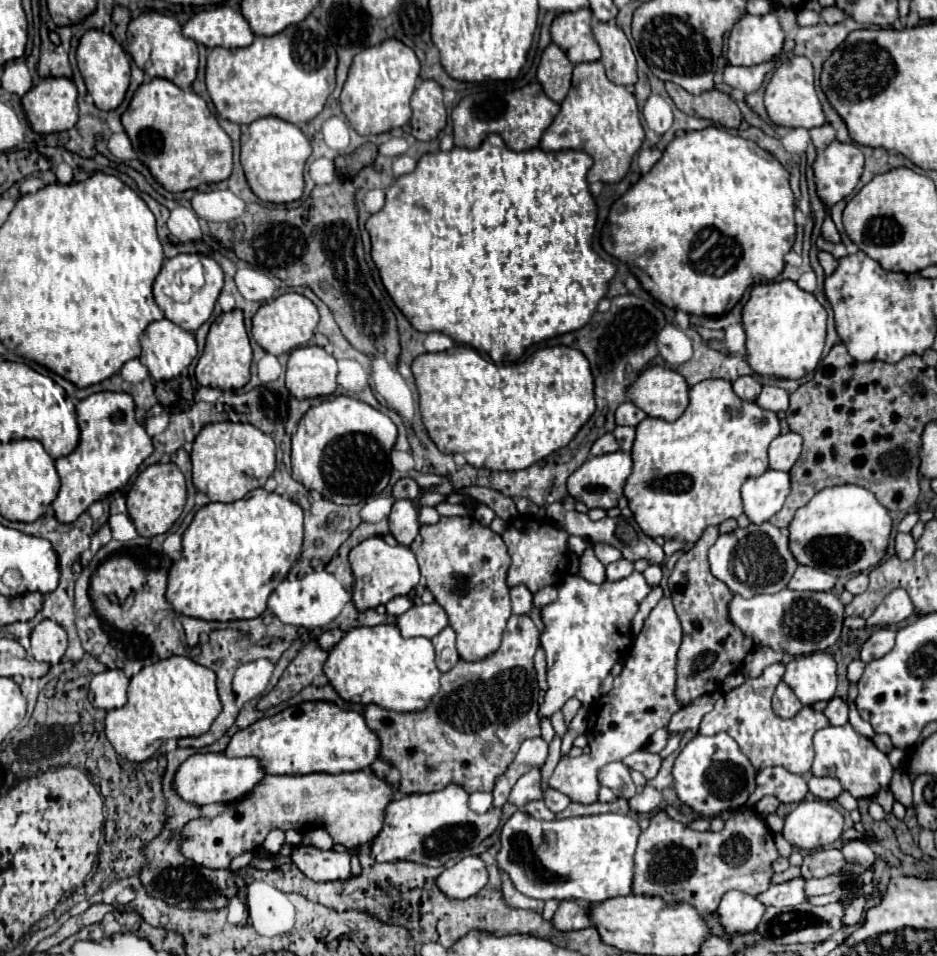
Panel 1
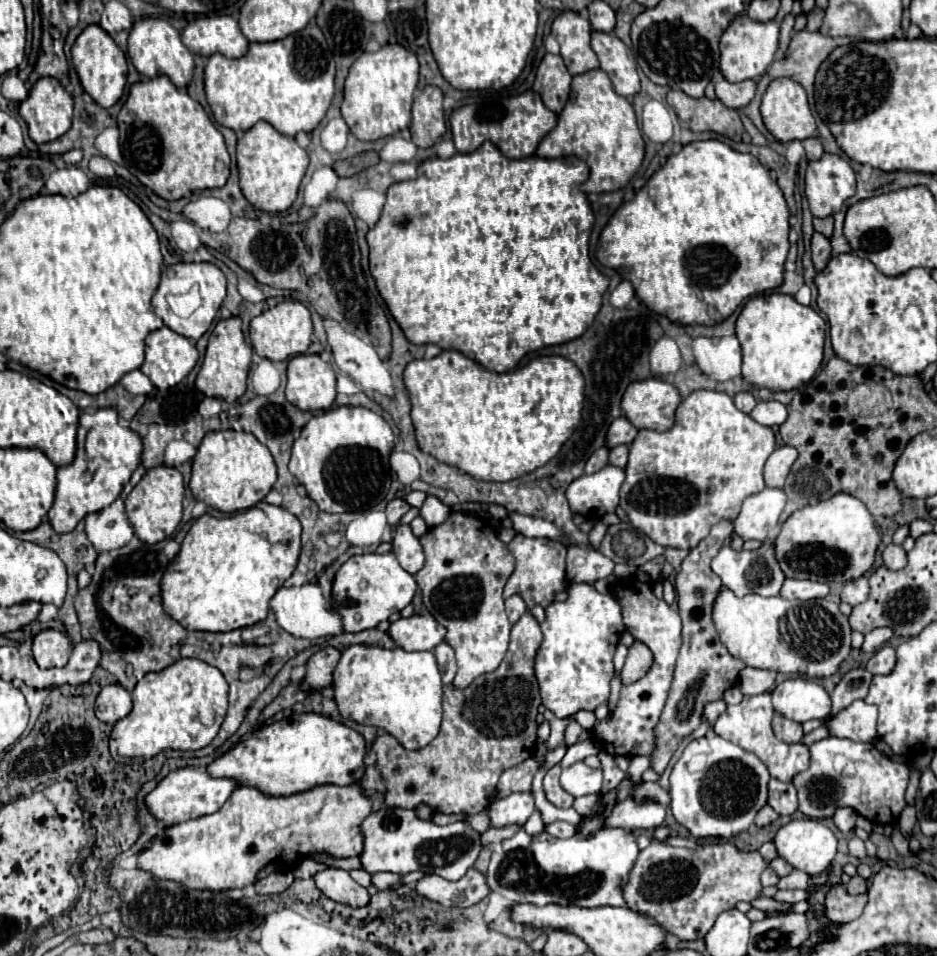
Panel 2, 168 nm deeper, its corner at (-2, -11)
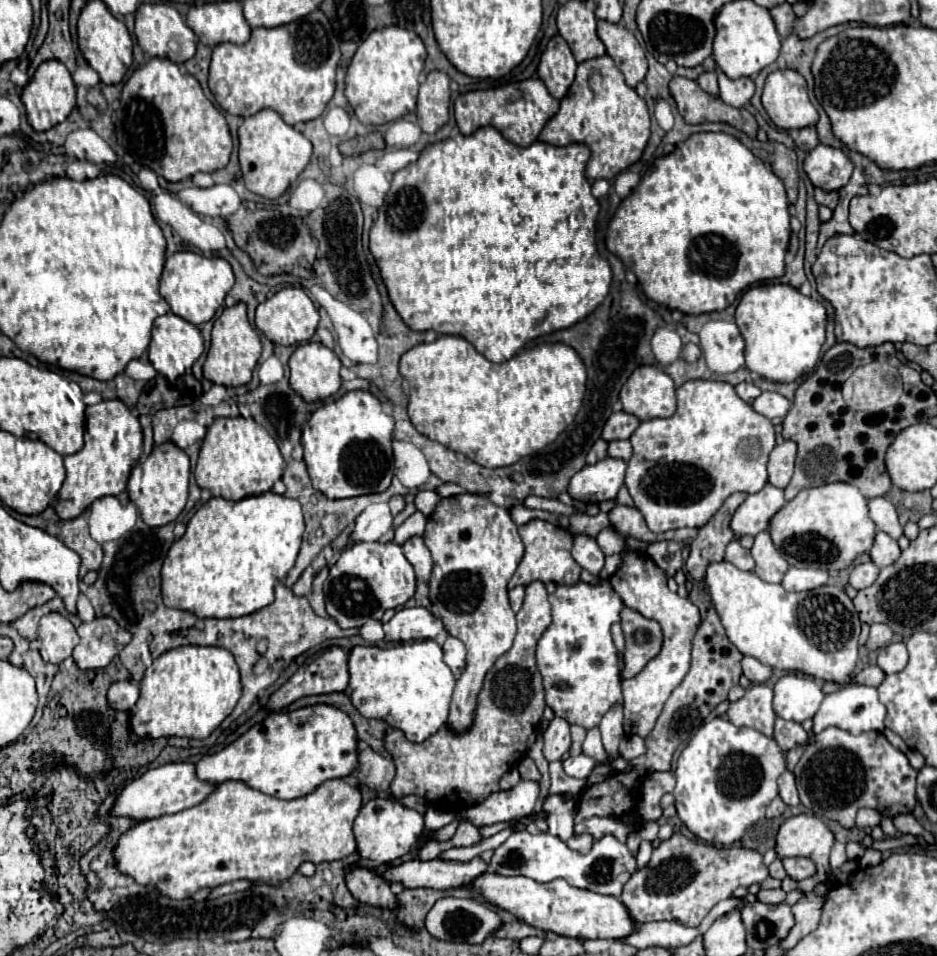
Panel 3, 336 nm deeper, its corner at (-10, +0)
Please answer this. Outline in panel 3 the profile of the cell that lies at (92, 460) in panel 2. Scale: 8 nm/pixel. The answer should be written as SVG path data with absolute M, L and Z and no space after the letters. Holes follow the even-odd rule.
M118 399L100 401L86 409L86 433L84 447L64 457L66 478L56 497L54 509L60 519L78 517L92 501L106 495L120 495L126 485L132 467L142 455L142 427L138 417Z

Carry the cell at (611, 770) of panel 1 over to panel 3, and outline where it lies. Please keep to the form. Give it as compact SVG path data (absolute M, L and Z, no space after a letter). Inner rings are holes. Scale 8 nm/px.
M580 753L576 757L568 757L564 761L564 771L576 779L588 779L596 767L598 767L598 763L584 753Z

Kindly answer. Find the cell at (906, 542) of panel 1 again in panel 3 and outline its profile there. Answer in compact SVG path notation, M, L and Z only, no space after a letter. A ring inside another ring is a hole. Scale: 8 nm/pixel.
M876 533L874 537L874 547L870 549L870 557L878 567L888 567L890 563L894 563L900 557L900 547L898 541L894 541L890 535L886 533Z

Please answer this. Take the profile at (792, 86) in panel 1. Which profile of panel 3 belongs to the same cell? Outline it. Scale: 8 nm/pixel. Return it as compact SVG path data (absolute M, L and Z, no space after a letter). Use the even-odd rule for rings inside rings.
M782 69L770 73L764 85L762 105L768 117L786 131L818 123L818 111L810 103L806 79L798 71Z

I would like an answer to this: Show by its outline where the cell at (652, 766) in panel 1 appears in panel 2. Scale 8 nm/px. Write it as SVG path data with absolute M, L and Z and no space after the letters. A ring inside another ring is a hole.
M642 782L638 788L634 788L632 798L634 798L636 802L652 800L652 802L662 804L664 808L668 808L668 804L670 804L670 794L668 794L666 790L662 790L662 788L658 786L658 782Z

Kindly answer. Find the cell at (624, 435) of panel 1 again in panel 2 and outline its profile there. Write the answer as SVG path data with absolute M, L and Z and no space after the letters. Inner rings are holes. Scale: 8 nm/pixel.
M616 446L616 448L612 448L608 462L610 462L612 466L624 468L626 462L628 462L628 446Z

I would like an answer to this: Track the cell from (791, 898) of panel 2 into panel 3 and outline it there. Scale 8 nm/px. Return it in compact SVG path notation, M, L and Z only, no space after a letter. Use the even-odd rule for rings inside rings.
M760 889L758 901L762 903L782 903L786 899L786 893L782 889Z

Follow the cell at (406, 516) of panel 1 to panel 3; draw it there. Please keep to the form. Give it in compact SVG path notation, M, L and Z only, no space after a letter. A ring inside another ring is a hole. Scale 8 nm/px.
M410 537L404 545L404 555L406 559L412 563L414 571L416 571L416 579L420 581L428 581L430 573L432 573L432 555L428 551L428 547L424 545L422 537Z

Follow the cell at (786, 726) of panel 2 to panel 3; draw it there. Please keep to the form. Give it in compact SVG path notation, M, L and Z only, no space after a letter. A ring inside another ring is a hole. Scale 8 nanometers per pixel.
M778 717L778 719L776 719L776 729L774 729L774 739L776 739L776 743L778 743L784 751L788 751L788 749L792 749L792 747L796 747L796 745L806 743L808 733L802 729L800 723L796 723L796 721L786 721L786 719Z

